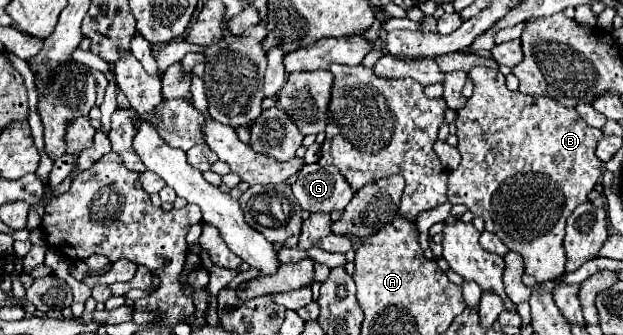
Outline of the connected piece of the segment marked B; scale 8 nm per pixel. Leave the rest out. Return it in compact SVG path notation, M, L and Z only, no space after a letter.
M474 67L470 73L474 83L474 95L458 111L456 135L462 161L448 177L448 201L462 203L474 215L486 221L486 229L502 239L510 251L518 251L524 257L526 273L536 277L538 283L552 281L564 275L564 227L572 211L588 201L588 191L594 189L602 175L602 161L596 157L596 143L602 139L602 131L594 129L582 119L574 107L564 107L556 99L524 95L506 87L504 75L496 69Z

